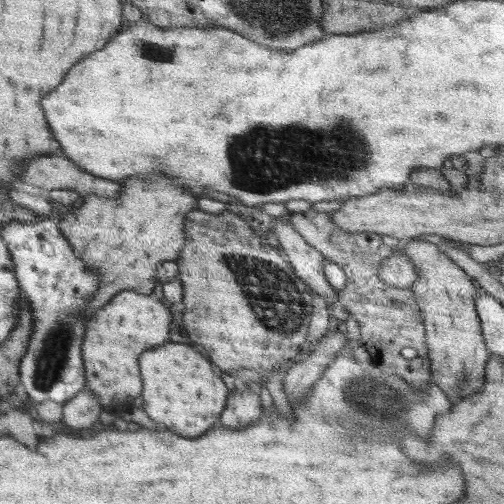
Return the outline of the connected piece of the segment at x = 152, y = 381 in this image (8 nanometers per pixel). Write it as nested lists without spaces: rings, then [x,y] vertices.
[[[176,342],[158,346],[144,354],[146,356],[140,356],[141,376],[146,376],[146,392],[142,392],[142,410],[152,420],[164,424],[168,430],[180,436],[196,438],[204,435],[206,430],[212,428],[212,424],[218,422],[228,398],[228,388],[218,376],[212,374],[212,364],[190,346]]]

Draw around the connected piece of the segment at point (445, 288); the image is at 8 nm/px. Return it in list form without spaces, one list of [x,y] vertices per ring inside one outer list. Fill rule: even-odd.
[[[417,237],[404,241],[399,247],[398,254],[409,256],[411,265],[418,273],[417,281],[410,290],[414,293],[424,317],[426,339],[430,348],[428,352],[431,361],[430,379],[436,381],[447,396],[457,396],[459,401],[465,400],[481,390],[485,383],[485,364],[491,356],[485,344],[485,338],[482,338],[481,320],[478,320],[477,304],[474,304],[474,286],[468,278],[469,274],[458,266],[448,253],[442,251],[440,246],[429,241],[422,241]],[[461,379],[465,380],[464,384],[460,383]]]

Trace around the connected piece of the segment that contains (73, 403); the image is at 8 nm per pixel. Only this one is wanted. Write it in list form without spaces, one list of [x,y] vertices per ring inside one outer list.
[[[82,390],[63,404],[62,427],[70,433],[96,425],[102,412],[101,402],[91,390]]]

